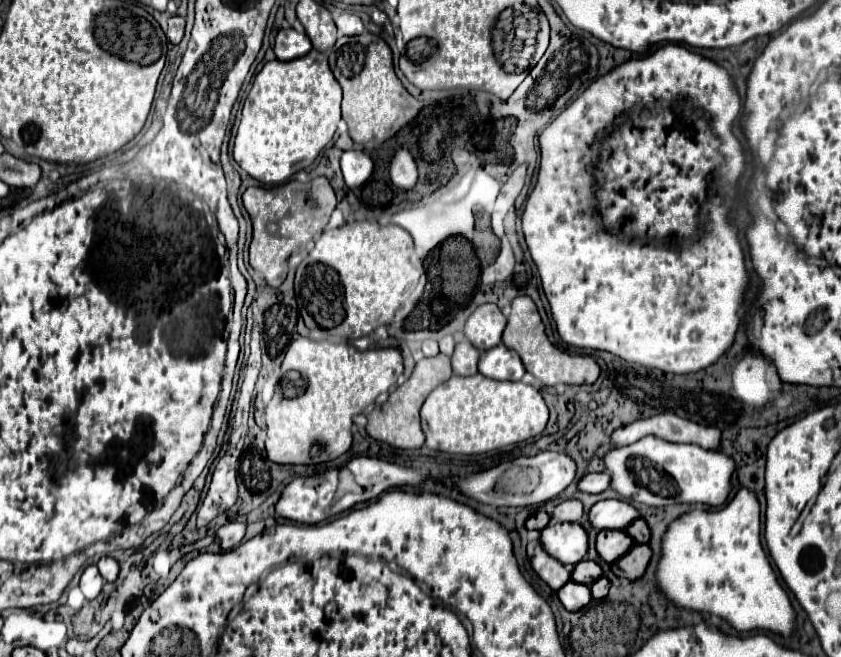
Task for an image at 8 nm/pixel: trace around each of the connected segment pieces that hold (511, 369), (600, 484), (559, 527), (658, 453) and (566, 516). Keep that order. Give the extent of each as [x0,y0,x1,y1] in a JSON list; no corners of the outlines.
[[478,344,526,380],[578,472,610,494],[540,524,588,566],[602,436,734,506],[550,500,584,522]]

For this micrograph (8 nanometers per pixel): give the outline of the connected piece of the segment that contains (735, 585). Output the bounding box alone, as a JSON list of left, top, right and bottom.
[654,486,796,638]

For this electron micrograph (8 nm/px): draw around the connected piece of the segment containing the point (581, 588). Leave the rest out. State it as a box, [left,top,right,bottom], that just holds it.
[558,582,592,612]

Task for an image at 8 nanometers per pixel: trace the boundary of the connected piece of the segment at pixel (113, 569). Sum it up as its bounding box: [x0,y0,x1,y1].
[98,556,118,582]

